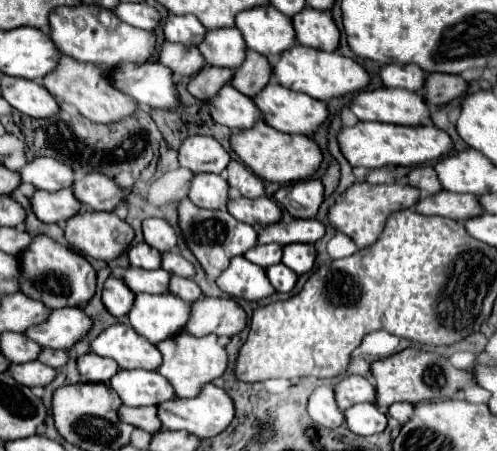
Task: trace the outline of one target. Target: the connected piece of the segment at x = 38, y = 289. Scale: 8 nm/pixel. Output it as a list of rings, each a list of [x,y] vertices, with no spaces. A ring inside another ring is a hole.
[[[34,236],[34,242],[20,256],[20,290],[34,300],[52,308],[84,306],[96,292],[96,272],[84,256],[60,246],[48,236]]]

